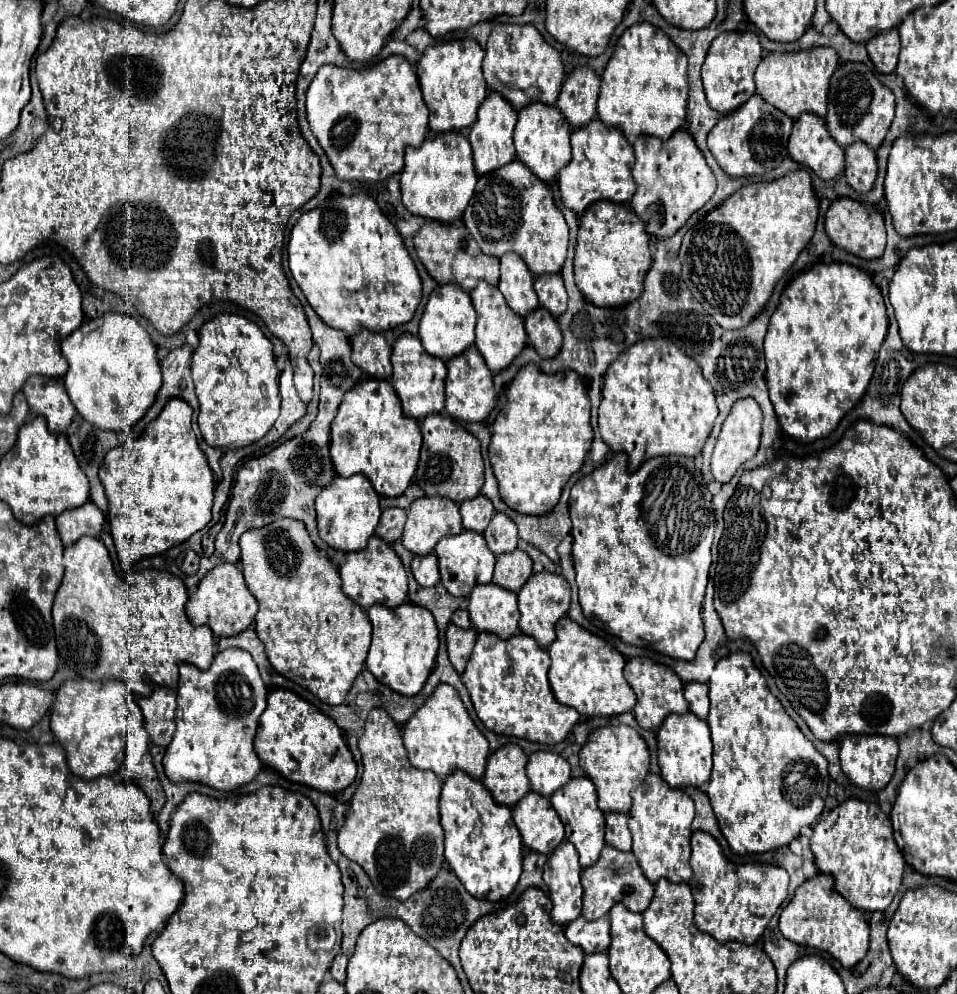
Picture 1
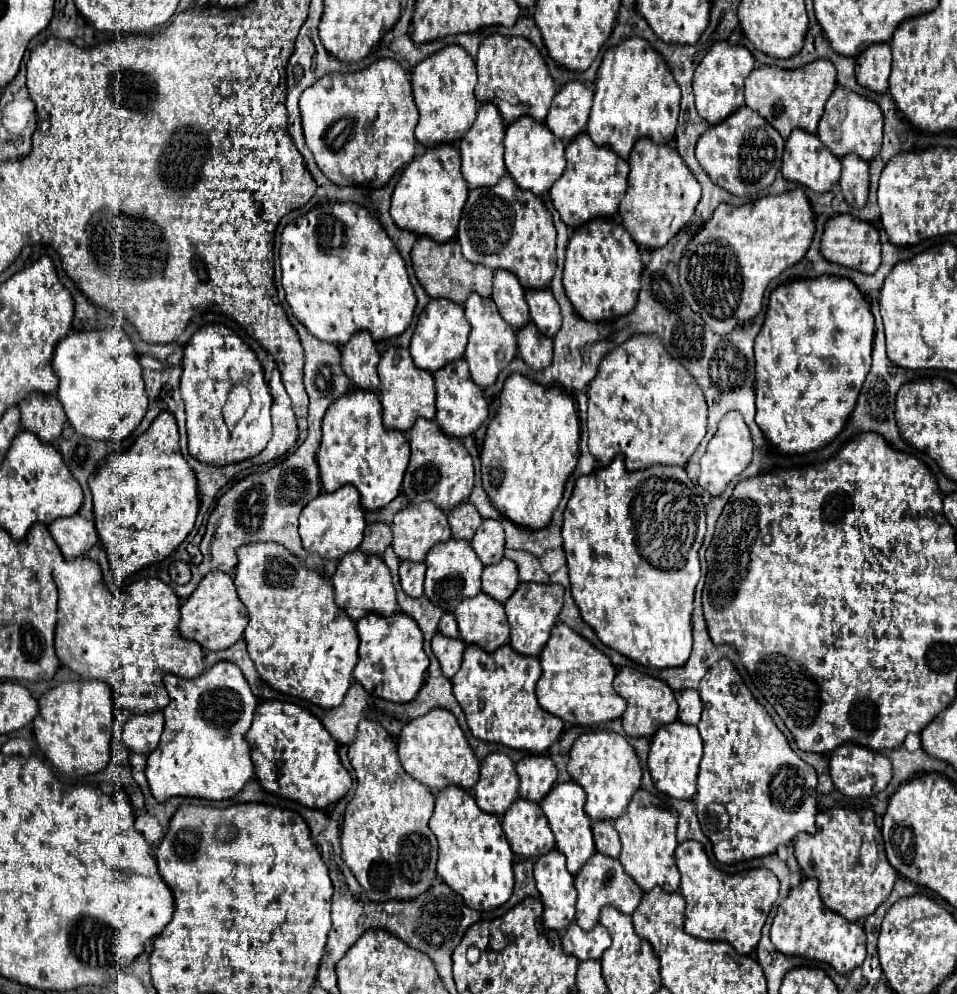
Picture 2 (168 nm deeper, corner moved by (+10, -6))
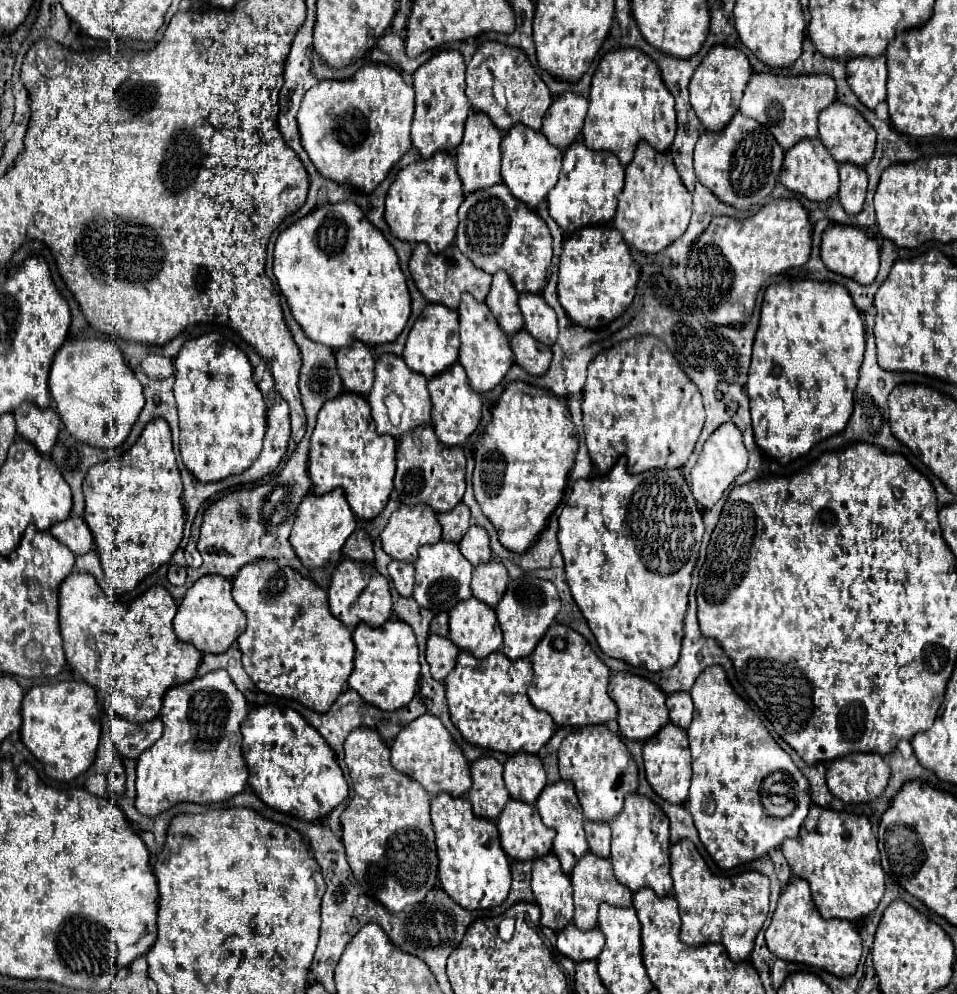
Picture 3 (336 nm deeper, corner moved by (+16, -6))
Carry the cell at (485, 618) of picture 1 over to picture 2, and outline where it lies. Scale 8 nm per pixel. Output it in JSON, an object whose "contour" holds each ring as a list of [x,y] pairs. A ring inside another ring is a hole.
{"contour":[[[484,592],[462,600],[454,610],[460,638],[466,644],[476,644],[486,652],[494,652],[510,638],[510,626],[504,606]]]}

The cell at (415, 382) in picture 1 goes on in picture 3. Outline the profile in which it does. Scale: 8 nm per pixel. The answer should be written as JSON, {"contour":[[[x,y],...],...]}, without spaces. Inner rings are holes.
{"contour":[[[382,354],[378,360],[376,360],[376,380],[374,380],[374,386],[372,386],[372,392],[368,394],[368,402],[372,406],[372,418],[376,422],[376,430],[378,434],[390,434],[394,438],[400,438],[404,432],[420,426],[420,424],[430,424],[430,394],[426,390],[426,384],[424,384],[424,376],[412,372],[404,358],[398,356],[398,354]],[[388,394],[398,394],[398,398],[402,400],[404,404],[404,412],[402,412],[402,420],[398,426],[392,426],[390,420],[388,420],[388,414],[386,414],[386,396]]]}

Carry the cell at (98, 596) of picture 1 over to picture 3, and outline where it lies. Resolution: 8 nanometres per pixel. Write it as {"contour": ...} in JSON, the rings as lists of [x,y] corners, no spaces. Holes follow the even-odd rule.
{"contour":[[[72,572],[60,584],[60,634],[64,640],[66,662],[76,670],[84,682],[98,688],[98,702],[112,708],[122,718],[132,722],[146,722],[158,716],[162,696],[168,688],[188,682],[196,676],[202,654],[188,642],[180,642],[172,630],[176,602],[162,586],[152,586],[132,602],[112,602],[88,572]]]}

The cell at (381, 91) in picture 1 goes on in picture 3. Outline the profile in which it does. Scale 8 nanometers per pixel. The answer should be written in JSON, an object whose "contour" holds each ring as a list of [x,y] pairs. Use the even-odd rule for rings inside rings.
{"contour":[[[374,62],[364,64],[352,78],[320,80],[312,86],[298,112],[298,130],[308,158],[324,178],[370,194],[410,150],[412,116],[412,84],[398,70]]]}

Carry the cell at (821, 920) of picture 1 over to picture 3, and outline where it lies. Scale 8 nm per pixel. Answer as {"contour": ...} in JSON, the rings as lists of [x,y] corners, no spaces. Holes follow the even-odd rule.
{"contour":[[[796,876],[790,880],[790,884],[786,886],[786,890],[778,900],[776,912],[766,930],[766,946],[780,960],[810,964],[838,978],[852,976],[856,972],[856,966],[862,954],[860,932],[852,926],[852,922],[822,918],[818,908],[812,902],[808,882]]]}

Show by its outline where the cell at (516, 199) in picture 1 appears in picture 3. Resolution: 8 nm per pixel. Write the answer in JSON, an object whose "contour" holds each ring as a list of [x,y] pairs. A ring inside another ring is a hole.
{"contour":[[[500,182],[492,188],[468,194],[458,212],[460,224],[456,232],[456,246],[460,252],[488,274],[498,270],[508,272],[518,292],[542,292],[548,282],[552,262],[552,236],[546,222],[526,204],[516,200]]]}

